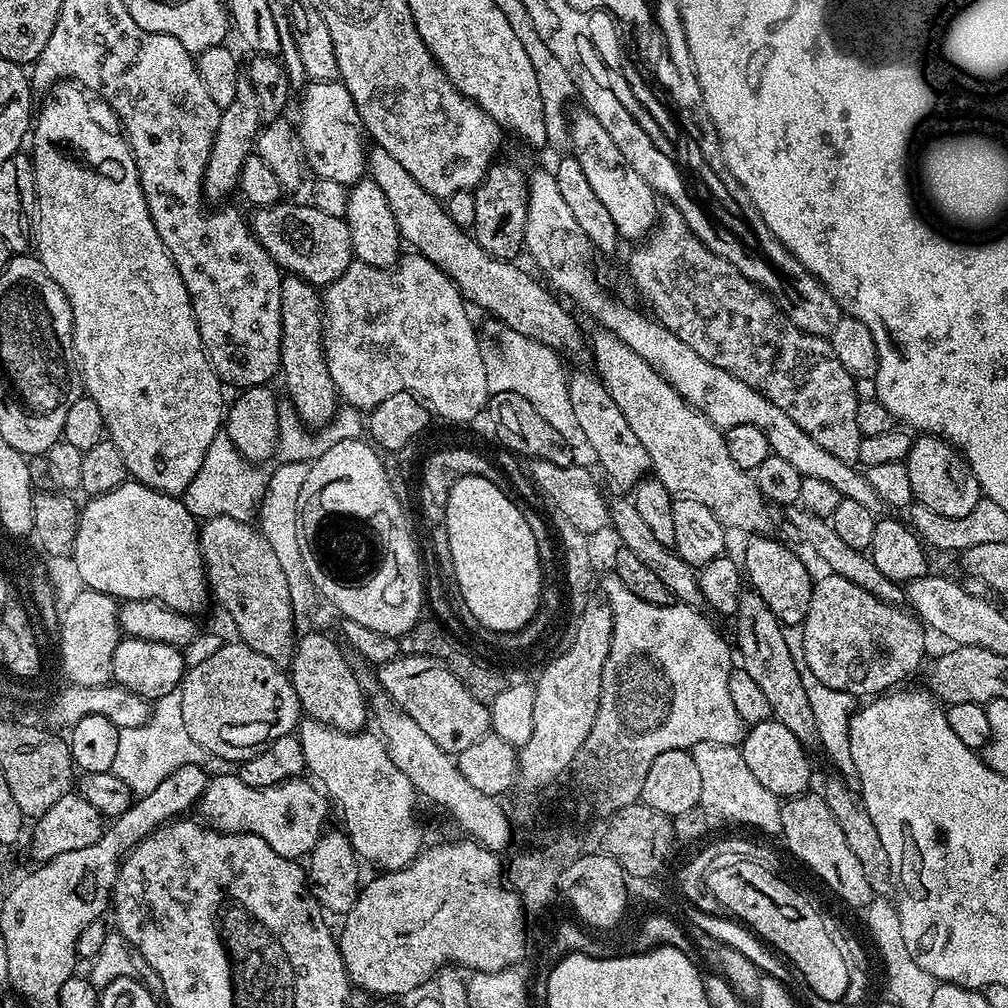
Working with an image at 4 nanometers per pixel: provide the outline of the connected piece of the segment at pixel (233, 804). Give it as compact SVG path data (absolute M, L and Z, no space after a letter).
M236 774L213 775L208 781L206 790L200 795L198 812L204 815L203 823L215 828L218 832L249 832L262 838L262 842L266 842L266 846L270 846L274 854L282 854L287 860L296 860L307 857L312 847L316 845L322 835L320 823L323 822L324 815L328 812L329 801L325 793L315 783L312 784L307 784L304 778L293 778L269 788L255 788L246 786L246 782L242 782Z

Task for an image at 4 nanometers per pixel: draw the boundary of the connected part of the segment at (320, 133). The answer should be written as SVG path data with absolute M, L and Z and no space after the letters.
M339 79L312 82L303 89L304 113L298 119L298 135L307 167L312 168L322 180L333 180L345 186L358 183L366 172L366 133L360 122L360 115L354 106L354 98L350 98L350 90L340 83Z

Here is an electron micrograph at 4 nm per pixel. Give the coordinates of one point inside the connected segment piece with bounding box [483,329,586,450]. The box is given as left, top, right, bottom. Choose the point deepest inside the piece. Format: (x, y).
(520, 365)

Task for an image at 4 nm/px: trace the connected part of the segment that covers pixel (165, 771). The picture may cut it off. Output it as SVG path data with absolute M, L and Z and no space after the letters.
M174 691L155 701L145 724L120 729L117 753L110 770L124 781L133 795L141 796L154 790L174 770L186 765L201 765L205 758L204 748L198 746L186 731L182 717L182 696L179 691Z

